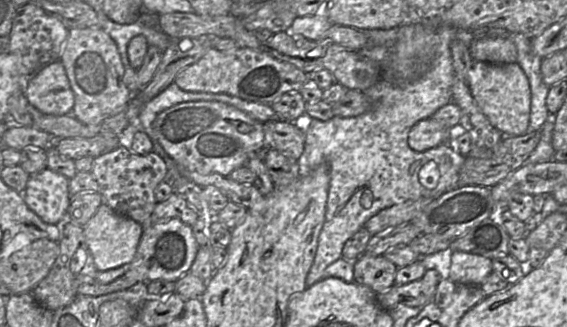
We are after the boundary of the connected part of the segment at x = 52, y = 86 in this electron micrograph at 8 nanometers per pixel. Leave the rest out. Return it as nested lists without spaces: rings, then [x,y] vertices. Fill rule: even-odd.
[[[60,60],[40,68],[24,81],[28,102],[47,115],[62,116],[72,112],[75,97]]]

